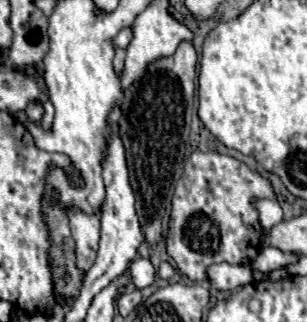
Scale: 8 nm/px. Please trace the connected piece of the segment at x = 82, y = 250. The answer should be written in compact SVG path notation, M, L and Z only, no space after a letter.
M70 207L68 219L74 239L76 267L80 267L80 271L86 273L88 267L92 267L92 263L96 261L96 247L100 239L100 213L88 215L78 207Z

